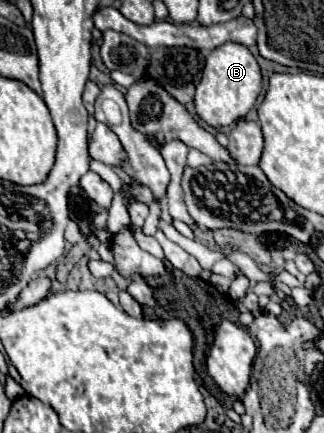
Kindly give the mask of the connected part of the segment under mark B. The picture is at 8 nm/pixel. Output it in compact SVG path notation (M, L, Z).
M223 43L221 47L213 49L205 61L203 77L195 91L195 111L207 125L215 129L227 127L249 113L257 101L257 95L261 93L261 83L263 79L259 65L249 49L239 43Z

